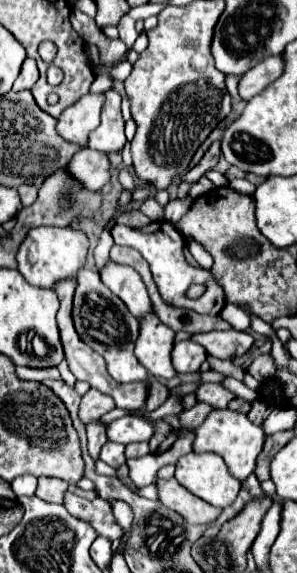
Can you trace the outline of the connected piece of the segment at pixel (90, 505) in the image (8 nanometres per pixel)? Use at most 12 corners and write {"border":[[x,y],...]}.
{"border":[[72,491],[64,507],[88,521],[98,535],[120,539],[120,527],[108,501],[82,499]]}

